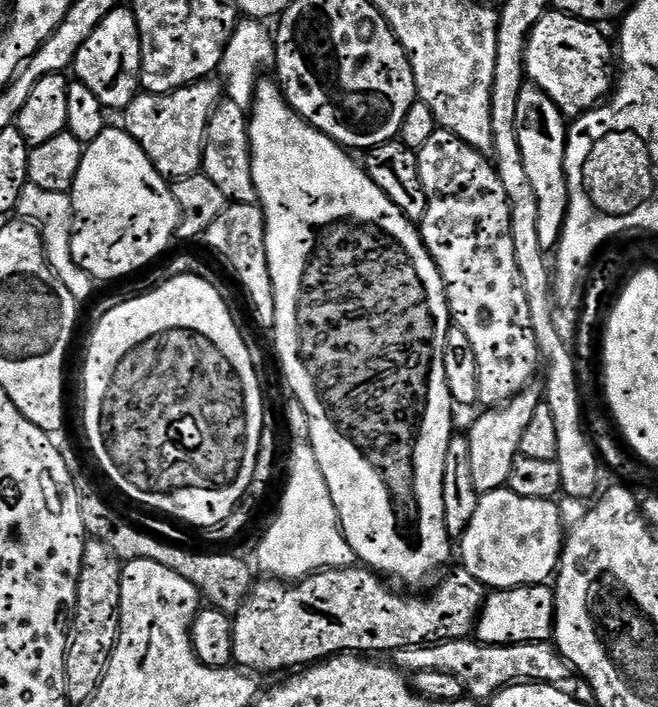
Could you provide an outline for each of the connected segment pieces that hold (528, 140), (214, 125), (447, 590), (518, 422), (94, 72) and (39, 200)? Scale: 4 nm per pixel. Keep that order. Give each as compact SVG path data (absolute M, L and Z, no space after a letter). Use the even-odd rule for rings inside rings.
M525 83L522 94L518 94L518 146L522 146L522 162L534 182L534 190L548 198L555 192L567 193L568 180L564 177L564 151L568 141L569 125L558 106L535 84Z
M224 98L220 105L214 110L210 122L206 126L206 142L204 143L204 167L203 175L210 178L222 190L225 201L233 204L254 204L257 203L258 195L256 183L252 177L252 151L250 150L250 134L248 133L249 113L244 111L234 101Z
M353 566L351 568L325 568L323 572L314 572L310 576L305 576L303 580L297 580L295 583L285 582L283 580L277 580L275 578L264 578L264 581L253 583L252 590L249 592L248 596L242 602L242 606L239 610L234 613L234 619L232 622L232 633L234 634L234 654L232 655L233 661L238 665L241 664L241 669L247 670L252 674L261 674L260 672L280 672L283 668L292 668L288 670L296 670L301 666L311 666L319 661L327 660L330 656L338 656L341 654L380 654L376 652L388 652L388 654L394 654L398 651L399 648L405 648L406 646L418 646L419 644L438 644L442 640L462 640L465 639L475 629L477 620L480 619L480 612L484 609L484 601L486 599L486 589L482 582L478 582L478 578L474 578L474 574L470 574L470 570L466 570L463 566L457 567L457 572L452 572L448 577L445 578L444 581L441 582L440 585L437 586L436 589L433 590L432 593L429 594L428 597L424 596L403 596L400 592L395 592L394 589L391 588L393 585L389 583L387 579L381 578L377 573L373 572L371 568L367 566Z
M529 386L507 404L481 411L482 414L473 422L472 429L467 429L470 471L474 474L474 486L477 492L481 494L493 492L507 485L510 466L514 466L514 458L520 455L522 430L526 430L530 418L534 418L534 410L538 410L540 403L542 403L541 389Z
M131 7L116 8L82 42L82 50L78 50L74 65L75 79L81 84L90 86L98 102L102 102L105 109L123 110L130 106L130 102L141 91L140 63L142 62L142 50L140 49L140 31L136 15Z
M31 182L24 185L20 195L18 212L25 220L33 221L40 230L40 237L44 239L44 253L48 256L48 264L56 272L56 277L70 290L76 301L84 302L92 296L94 281L78 262L74 262L72 253L72 223L74 222L74 206L71 195L58 190L42 190L42 186L34 186Z

